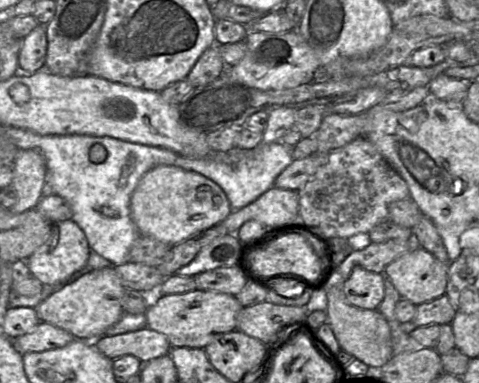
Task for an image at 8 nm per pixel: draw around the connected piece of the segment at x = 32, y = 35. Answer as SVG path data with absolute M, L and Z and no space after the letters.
M37 25L22 39L18 55L17 71L33 75L44 70L47 52L47 39L44 25Z

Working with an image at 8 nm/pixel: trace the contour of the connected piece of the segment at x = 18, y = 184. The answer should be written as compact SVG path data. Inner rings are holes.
M19 150L12 165L10 185L15 205L9 209L22 213L36 207L46 191L46 161L37 150Z

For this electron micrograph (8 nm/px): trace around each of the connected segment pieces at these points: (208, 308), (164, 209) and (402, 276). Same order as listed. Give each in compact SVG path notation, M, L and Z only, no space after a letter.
M196 289L182 294L159 294L150 299L144 315L147 327L164 334L172 347L204 349L214 337L237 329L241 309L233 295Z
M160 165L139 181L130 199L130 215L140 236L175 246L221 223L233 212L222 188L205 176L176 166Z
M416 247L392 261L384 270L402 299L418 306L446 293L448 265Z

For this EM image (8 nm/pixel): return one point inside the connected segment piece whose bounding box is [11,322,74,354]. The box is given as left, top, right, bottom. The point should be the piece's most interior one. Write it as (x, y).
(44, 336)

